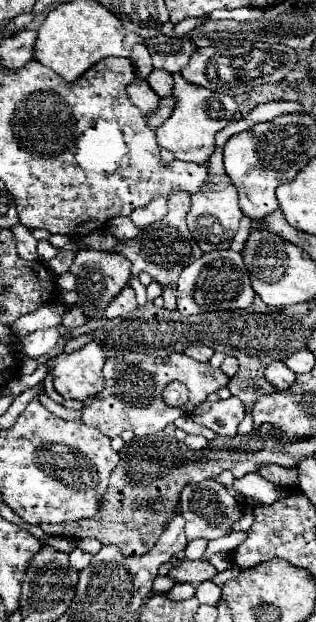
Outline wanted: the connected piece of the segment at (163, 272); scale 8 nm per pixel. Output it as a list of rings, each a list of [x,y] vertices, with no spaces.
[[[173,191],[169,195],[169,199],[167,199],[167,209],[169,211],[161,221],[147,225],[145,229],[141,229],[141,233],[135,239],[121,241],[111,251],[121,253],[123,257],[127,257],[131,261],[131,273],[133,275],[139,275],[139,273],[147,271],[163,287],[169,285],[169,283],[175,285],[179,273],[183,271],[183,267],[189,261],[195,261],[195,259],[199,259],[199,255],[203,255],[199,245],[191,239],[187,223],[185,223],[189,203],[191,203],[191,199],[189,199],[189,195],[185,191]]]

